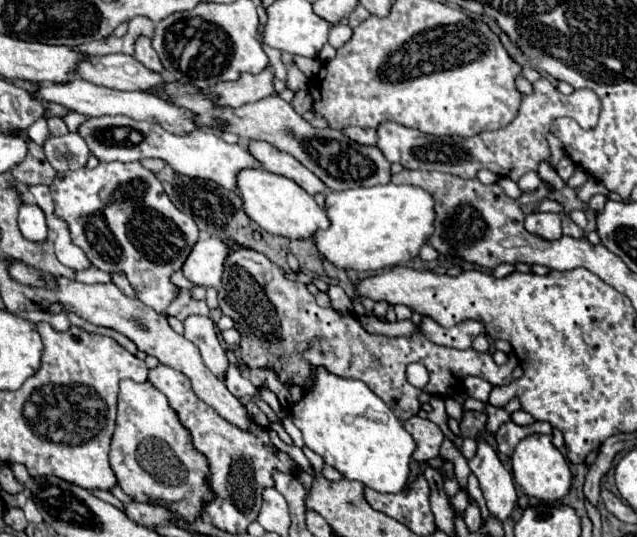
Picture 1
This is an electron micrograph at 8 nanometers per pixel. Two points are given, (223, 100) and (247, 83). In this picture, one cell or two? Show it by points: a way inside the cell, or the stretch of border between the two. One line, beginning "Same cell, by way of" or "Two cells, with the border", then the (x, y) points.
Same cell, by way of (238, 99)

